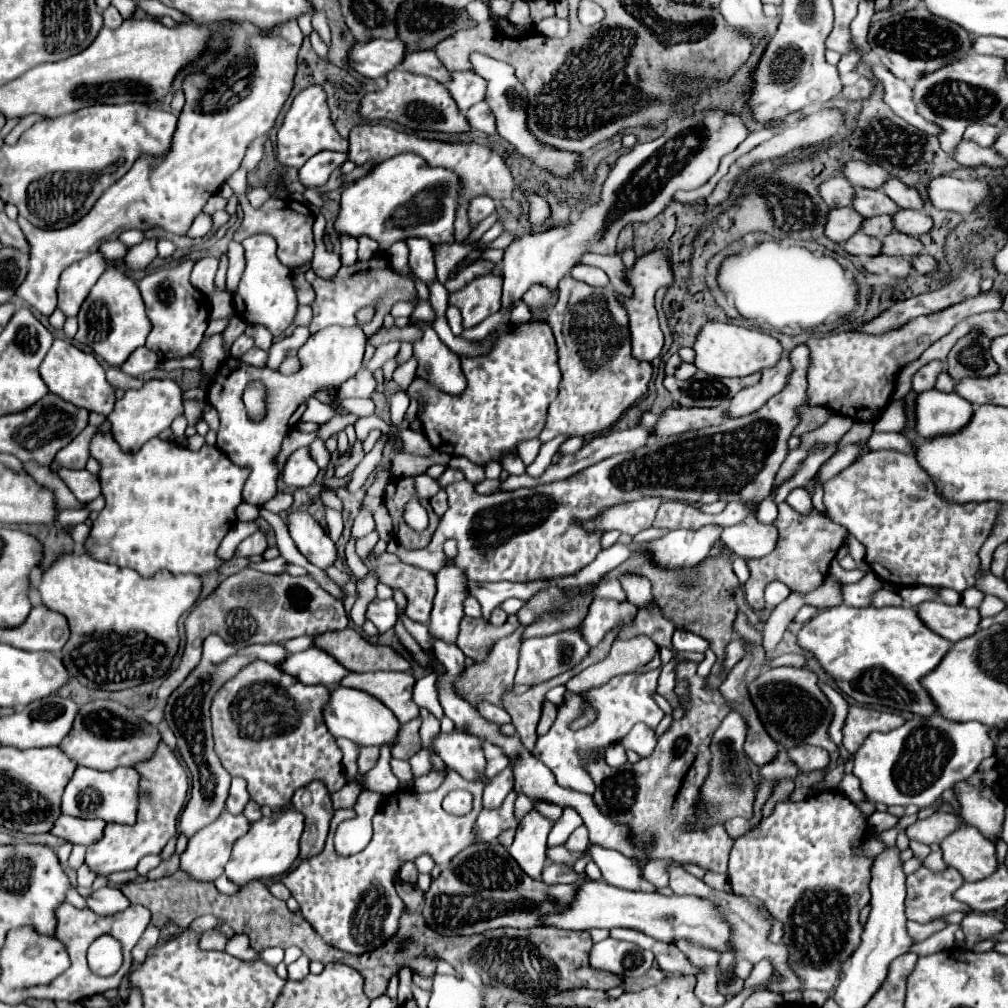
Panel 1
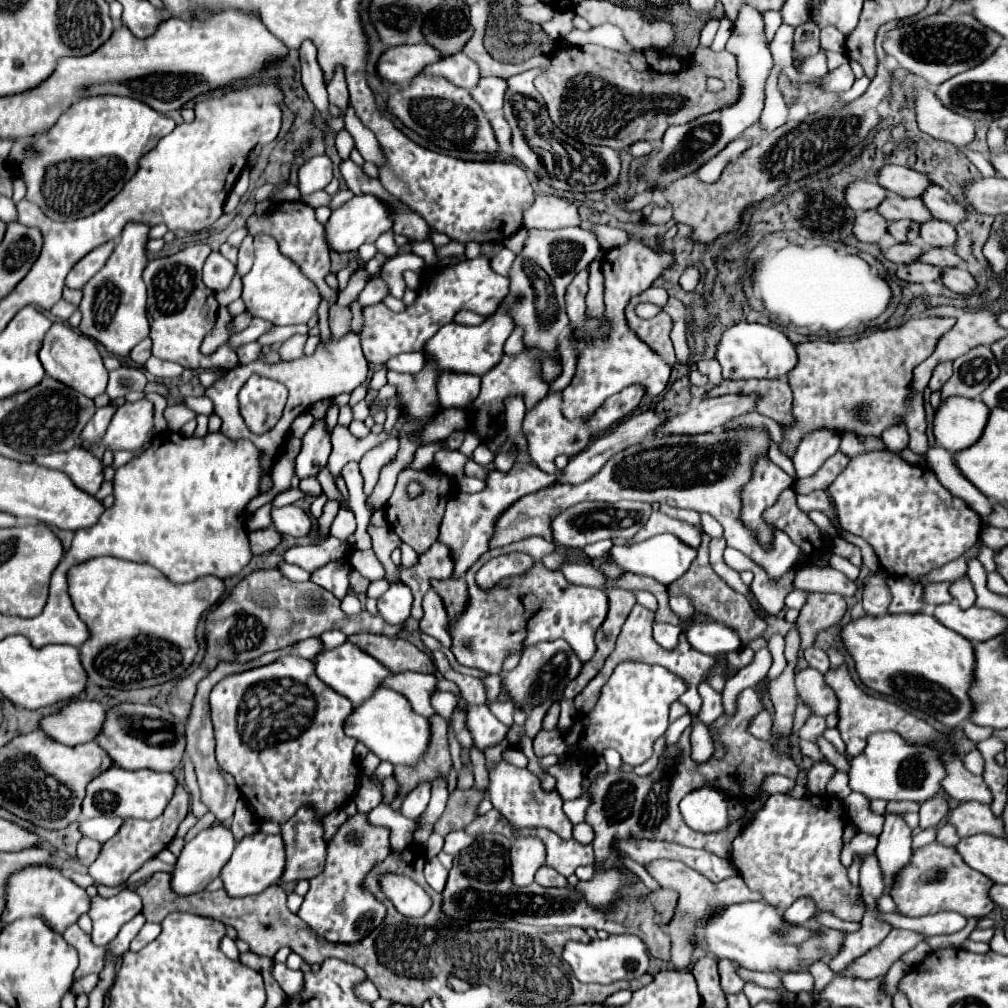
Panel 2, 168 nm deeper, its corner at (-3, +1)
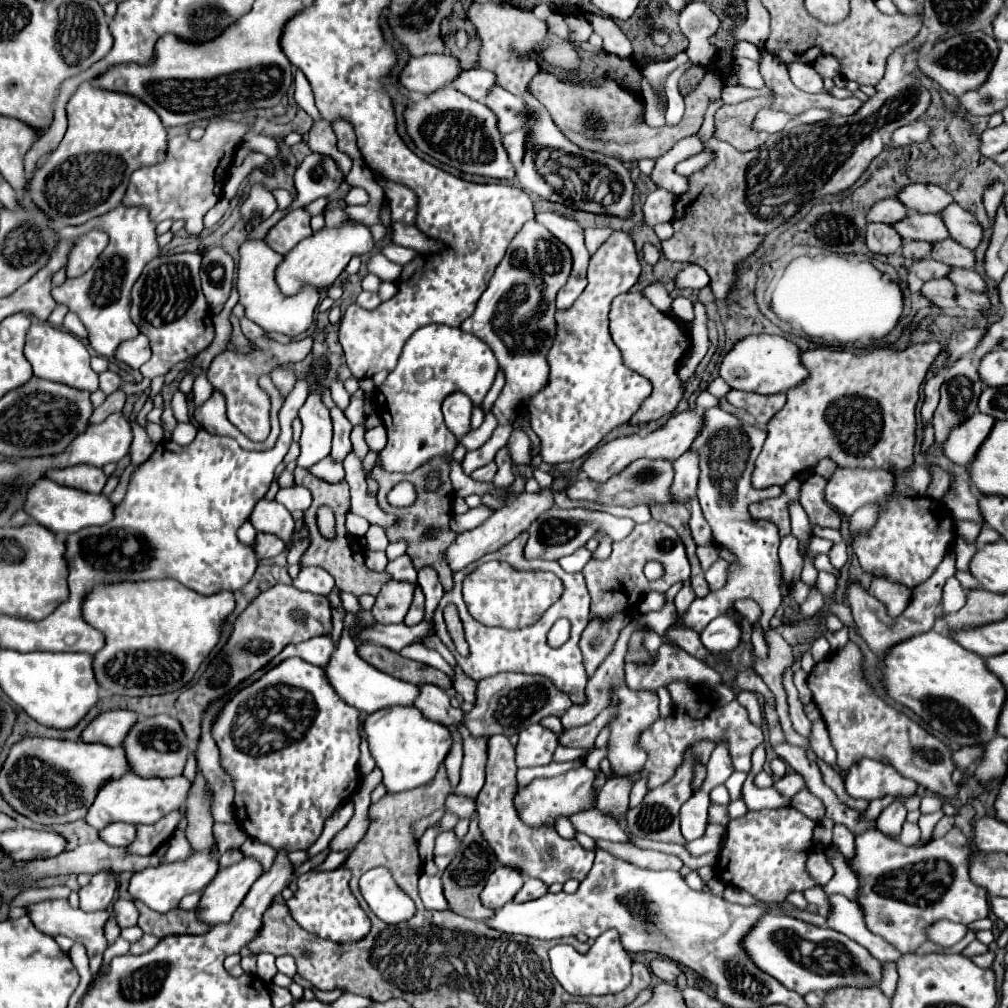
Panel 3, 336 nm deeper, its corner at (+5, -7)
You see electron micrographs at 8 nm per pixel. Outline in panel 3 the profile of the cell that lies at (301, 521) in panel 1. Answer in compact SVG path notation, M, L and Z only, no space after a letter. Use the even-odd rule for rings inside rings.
M259 499L249 523L263 533L277 533L277 537L281 537L283 541L289 541L289 537L295 531L295 523L291 513L277 501L269 501L269 499Z

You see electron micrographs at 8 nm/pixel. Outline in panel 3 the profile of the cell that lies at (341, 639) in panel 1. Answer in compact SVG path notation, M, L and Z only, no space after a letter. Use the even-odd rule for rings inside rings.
M365 643L357 649L359 657L363 657L367 663L371 663L373 667L377 667L379 671L385 671L397 679L415 683L415 685L425 685L425 683L433 683L441 689L449 689L453 687L453 679L449 675L445 675L443 671L437 671L429 665L411 661L401 657L399 653L387 649L387 647L379 647L373 643Z

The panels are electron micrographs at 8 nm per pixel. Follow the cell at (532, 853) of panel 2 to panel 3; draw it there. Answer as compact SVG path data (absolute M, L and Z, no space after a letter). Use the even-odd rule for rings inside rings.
M497 867L485 881L485 887L481 891L481 903L489 909L501 909L505 903L509 903L515 893L521 889L523 877L517 873L517 869L505 869Z

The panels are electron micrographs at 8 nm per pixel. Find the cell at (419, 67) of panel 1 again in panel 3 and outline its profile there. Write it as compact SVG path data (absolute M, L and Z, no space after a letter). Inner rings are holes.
M477 67L477 69L471 69L471 71L463 71L461 73L461 79L457 77L457 81L453 83L453 87L459 89L461 93L465 93L465 95L477 99L477 101L485 101L489 89L495 83L497 83L495 73Z

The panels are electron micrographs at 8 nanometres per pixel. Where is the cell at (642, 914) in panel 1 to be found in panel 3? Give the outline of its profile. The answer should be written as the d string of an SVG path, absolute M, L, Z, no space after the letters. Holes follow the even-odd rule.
M789 915L763 917L761 925L745 939L745 949L749 949L749 957L753 957L759 969L765 969L765 973L777 977L777 981L799 995L811 991L829 993L839 987L877 987L883 977L883 963L849 937Z

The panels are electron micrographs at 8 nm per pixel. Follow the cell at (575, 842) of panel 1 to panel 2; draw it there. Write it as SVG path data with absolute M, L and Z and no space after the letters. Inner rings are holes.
M499 761L489 769L489 785L487 785L487 795L493 803L493 807L517 829L521 827L545 827L557 833L561 839L571 839L573 837L573 825L567 821L563 813L563 800L557 791L545 793L541 791L539 779L529 773L527 769L519 769L509 765L507 761Z

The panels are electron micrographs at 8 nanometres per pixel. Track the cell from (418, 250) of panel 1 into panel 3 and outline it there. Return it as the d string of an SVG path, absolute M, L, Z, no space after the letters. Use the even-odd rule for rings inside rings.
M325 119L313 121L307 145L309 145L311 151L329 153L329 157L337 157L337 161L341 161L341 169L345 169L345 173L349 173L351 159L347 155L339 153L339 149L337 149L337 137L335 137L335 131L333 131L333 127L331 127L329 121L325 121Z

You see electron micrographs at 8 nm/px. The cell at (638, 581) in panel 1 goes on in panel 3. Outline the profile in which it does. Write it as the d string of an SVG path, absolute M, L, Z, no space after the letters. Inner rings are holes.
M647 631L647 633L645 633L645 637L643 637L643 641L645 641L643 645L647 647L647 651L649 651L649 653L657 653L659 645L663 643L663 641L661 641L661 637L659 637L655 631Z

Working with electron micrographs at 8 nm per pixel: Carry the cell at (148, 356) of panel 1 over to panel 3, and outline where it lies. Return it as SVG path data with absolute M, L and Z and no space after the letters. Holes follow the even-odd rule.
M139 333L137 337L129 339L129 341L123 341L117 351L115 351L115 357L123 363L127 363L129 367L133 369L139 369L143 363L149 361L151 357L151 349L149 349L149 339Z

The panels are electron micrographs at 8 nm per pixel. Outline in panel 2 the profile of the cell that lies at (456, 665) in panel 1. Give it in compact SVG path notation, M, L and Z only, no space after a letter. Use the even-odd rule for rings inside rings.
M431 589L423 599L423 619L421 619L421 631L435 637L443 647L451 649L451 633L449 633L449 619L445 613L445 607L437 593Z

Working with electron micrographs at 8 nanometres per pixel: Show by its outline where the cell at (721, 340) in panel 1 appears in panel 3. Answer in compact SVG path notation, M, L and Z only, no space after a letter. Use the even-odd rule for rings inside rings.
M765 335L765 337L745 337L741 339L723 359L719 375L739 391L753 391L761 395L785 393L797 385L801 385L809 373L801 363L801 349L787 341L785 337Z

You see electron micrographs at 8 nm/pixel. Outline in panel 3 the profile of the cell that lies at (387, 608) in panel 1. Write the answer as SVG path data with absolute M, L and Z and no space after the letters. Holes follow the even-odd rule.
M389 581L383 585L381 593L377 595L377 601L373 605L373 617L377 623L403 623L411 601L413 593L417 589L417 583L409 581Z

